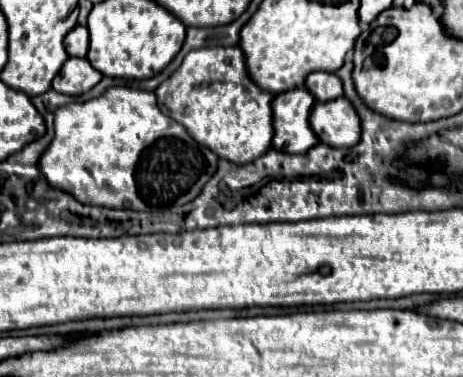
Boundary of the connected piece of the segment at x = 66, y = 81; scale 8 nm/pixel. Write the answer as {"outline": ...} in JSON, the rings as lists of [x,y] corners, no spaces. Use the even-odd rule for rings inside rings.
{"outline":[[[68,58],[62,66],[62,70],[52,80],[52,88],[60,94],[78,96],[94,88],[102,80],[102,74],[92,68],[92,64],[86,58]]]}

